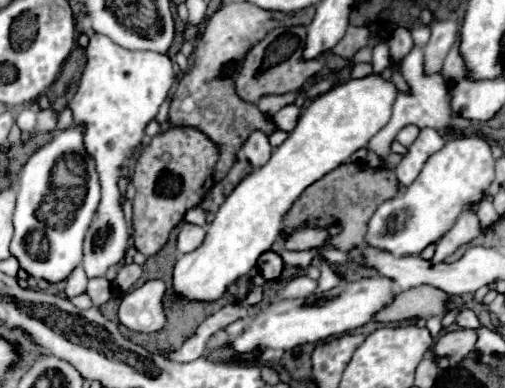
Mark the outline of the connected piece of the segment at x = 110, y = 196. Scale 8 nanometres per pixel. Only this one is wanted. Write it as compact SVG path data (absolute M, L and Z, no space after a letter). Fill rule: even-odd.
M92 35L86 47L86 67L82 73L74 99L70 101L70 111L74 123L86 127L84 143L86 151L94 155L98 181L102 189L102 199L94 215L92 225L88 227L84 239L84 259L82 267L86 275L104 277L112 265L118 265L128 251L128 225L122 209L122 193L118 181L122 177L124 161L142 145L146 125L158 115L162 101L166 99L174 83L174 67L168 55L154 51L128 51L116 45L106 35ZM110 229L104 243L96 243L100 231Z

